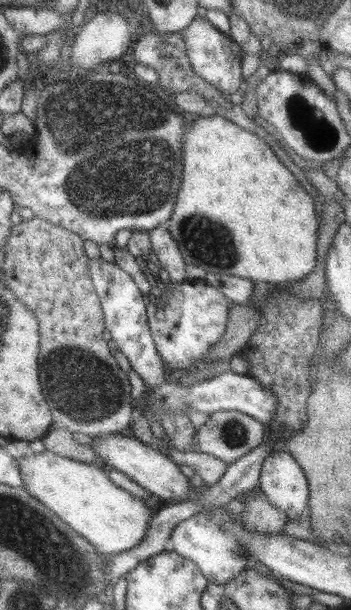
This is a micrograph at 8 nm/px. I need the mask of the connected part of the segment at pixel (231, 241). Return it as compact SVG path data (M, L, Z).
M201 111L200 116L192 121L191 127L187 128L180 137L181 151L183 151L183 175L181 175L181 187L177 191L177 201L173 204L173 211L167 223L167 232L171 234L173 242L179 249L179 254L186 265L200 267L206 273L219 273L224 275L235 275L249 281L266 282L271 285L285 285L305 278L313 270L317 261L317 227L316 209L313 200L307 195L303 187L293 178L287 167L283 166L273 151L255 133L241 129L231 120L221 116L220 112Z

